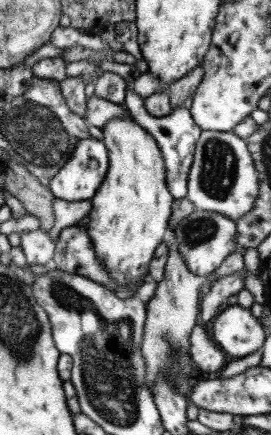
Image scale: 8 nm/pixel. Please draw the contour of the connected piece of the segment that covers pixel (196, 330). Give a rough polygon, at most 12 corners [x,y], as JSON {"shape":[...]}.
{"shape":[[202,326],[188,337],[189,357],[204,372],[220,372],[228,357]]}

